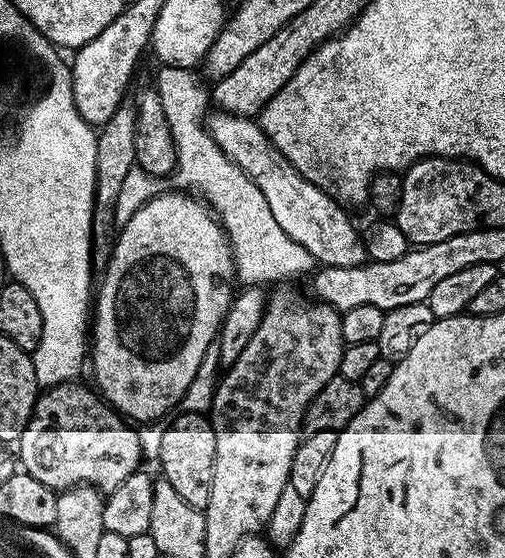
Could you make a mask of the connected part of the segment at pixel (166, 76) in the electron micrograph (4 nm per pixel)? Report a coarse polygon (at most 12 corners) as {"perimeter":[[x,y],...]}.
{"perimeter":[[163,65],[177,178],[217,214],[238,284],[310,274],[261,187],[211,138],[209,89]]}

